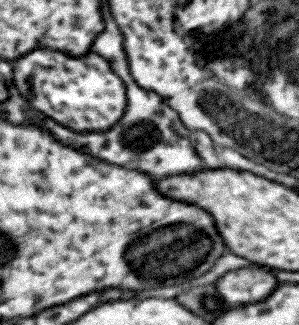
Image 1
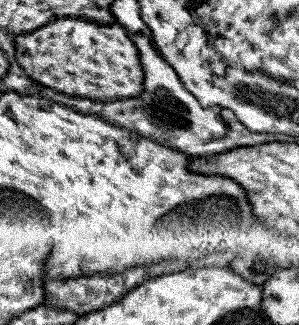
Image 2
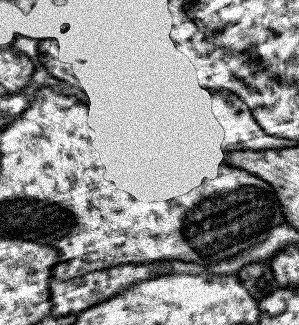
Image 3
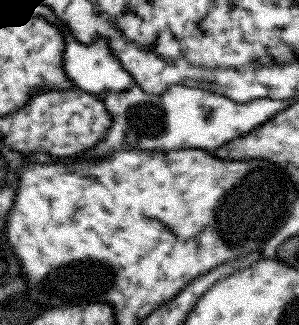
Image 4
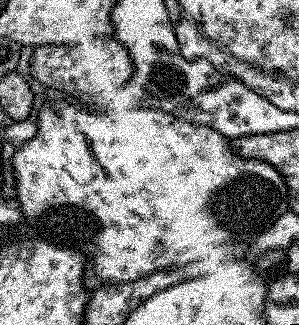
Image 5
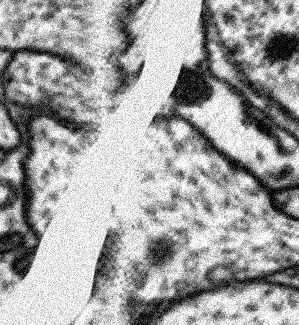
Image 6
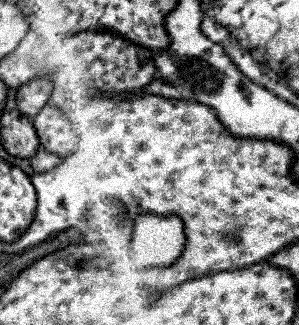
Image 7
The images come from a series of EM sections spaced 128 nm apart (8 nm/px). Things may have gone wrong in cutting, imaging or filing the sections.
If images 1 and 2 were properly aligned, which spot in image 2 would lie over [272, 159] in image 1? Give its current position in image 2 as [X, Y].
[297, 127]

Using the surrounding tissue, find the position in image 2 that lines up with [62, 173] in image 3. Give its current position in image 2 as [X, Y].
[49, 166]

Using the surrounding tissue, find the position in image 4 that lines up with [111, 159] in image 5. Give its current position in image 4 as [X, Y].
[111, 196]

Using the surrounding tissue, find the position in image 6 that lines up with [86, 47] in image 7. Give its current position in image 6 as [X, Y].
[42, 65]

